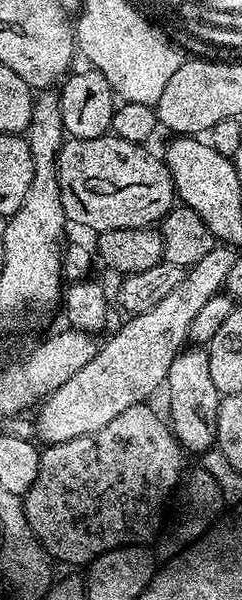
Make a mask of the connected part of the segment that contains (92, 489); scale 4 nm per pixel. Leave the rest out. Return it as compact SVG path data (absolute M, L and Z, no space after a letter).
M144 402L129 406L127 410L121 410L121 414L117 414L117 418L113 418L113 422L105 422L105 426L101 426L101 430L93 430L93 434L81 434L77 438L69 438L67 442L46 445L40 451L37 478L34 479L33 484L29 486L29 490L21 499L27 525L31 527L31 535L35 537L48 557L56 556L57 559L64 560L67 564L87 566L92 560L114 548L147 546L152 543L151 539L153 539L152 541L156 539L155 531L158 530L159 519L163 516L163 503L166 502L170 492L172 495L176 491L181 480L181 473L184 471L183 456L185 457L185 452L179 441L176 440L175 433L171 431L170 423L164 417L162 420L149 405L150 403Z

